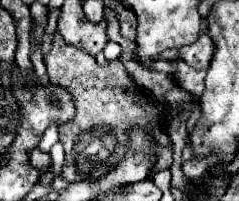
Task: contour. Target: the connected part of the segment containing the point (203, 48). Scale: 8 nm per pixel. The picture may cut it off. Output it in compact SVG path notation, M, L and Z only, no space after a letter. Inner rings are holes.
M201 34L197 38L197 42L177 48L177 52L181 54L181 60L185 60L191 68L207 70L209 62L211 62L211 56L213 56L213 42L207 34Z

